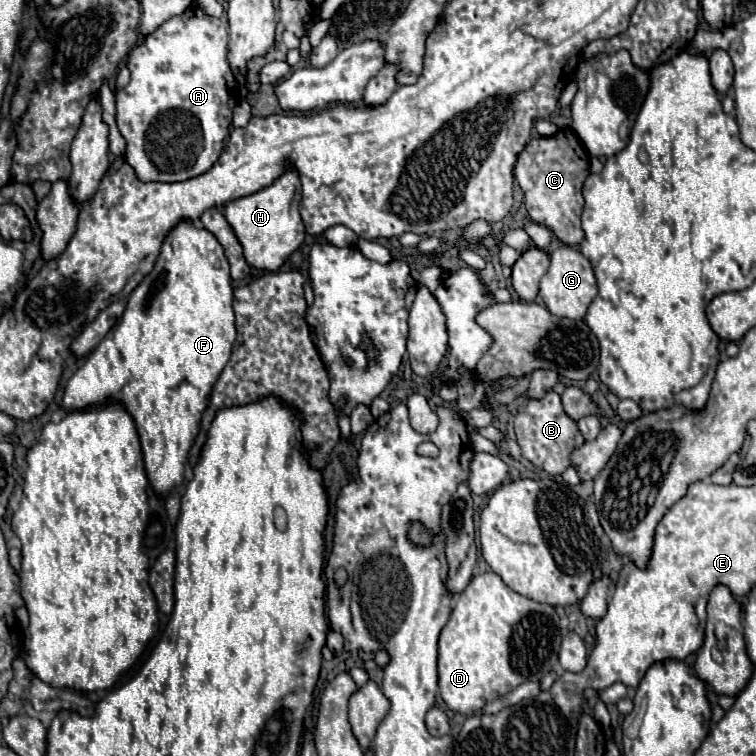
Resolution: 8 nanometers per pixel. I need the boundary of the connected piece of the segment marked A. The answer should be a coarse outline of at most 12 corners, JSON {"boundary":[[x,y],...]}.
{"boundary":[[189,6],[129,54],[125,160],[183,182],[239,100],[229,26]]}

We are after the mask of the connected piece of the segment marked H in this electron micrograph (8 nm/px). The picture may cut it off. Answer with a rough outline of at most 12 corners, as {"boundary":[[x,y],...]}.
{"boundary":[[291,162],[223,214],[245,260],[277,270],[303,242]]}

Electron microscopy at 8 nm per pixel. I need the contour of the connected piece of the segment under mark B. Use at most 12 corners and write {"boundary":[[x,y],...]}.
{"boundary":[[551,390],[515,416],[523,458],[553,476],[571,466],[577,424]]}

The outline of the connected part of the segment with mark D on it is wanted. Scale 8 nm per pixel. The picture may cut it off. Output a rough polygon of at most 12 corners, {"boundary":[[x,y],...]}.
{"boundary":[[495,572],[439,636],[439,692],[471,716],[557,664],[553,606]]}

